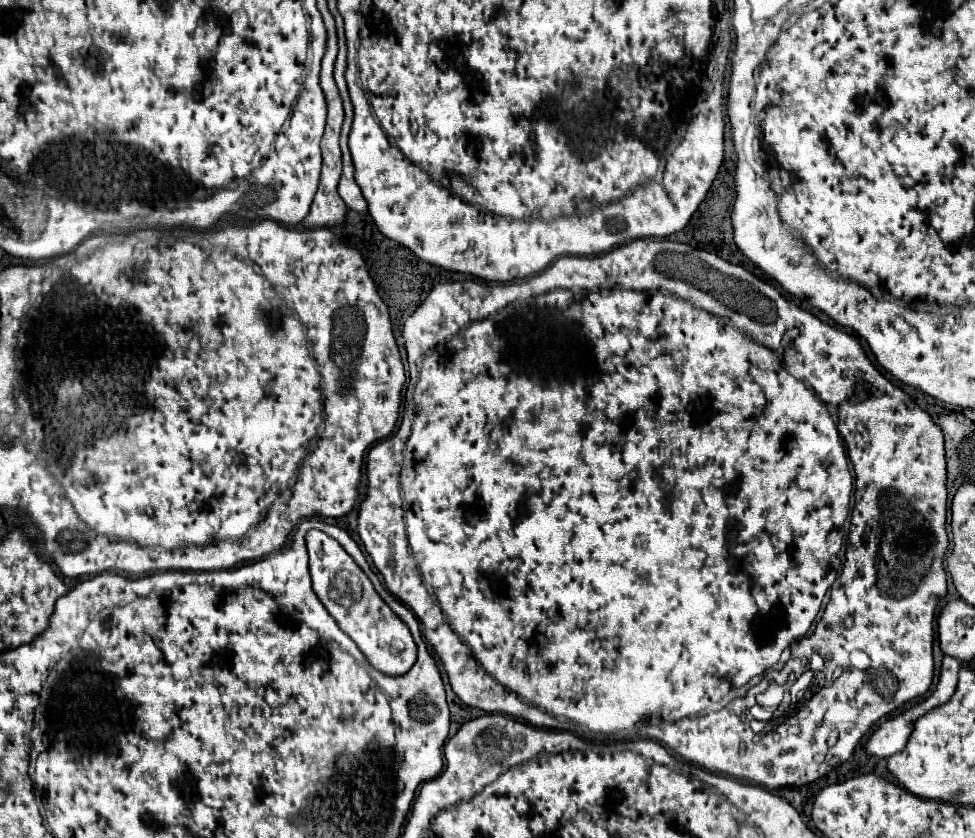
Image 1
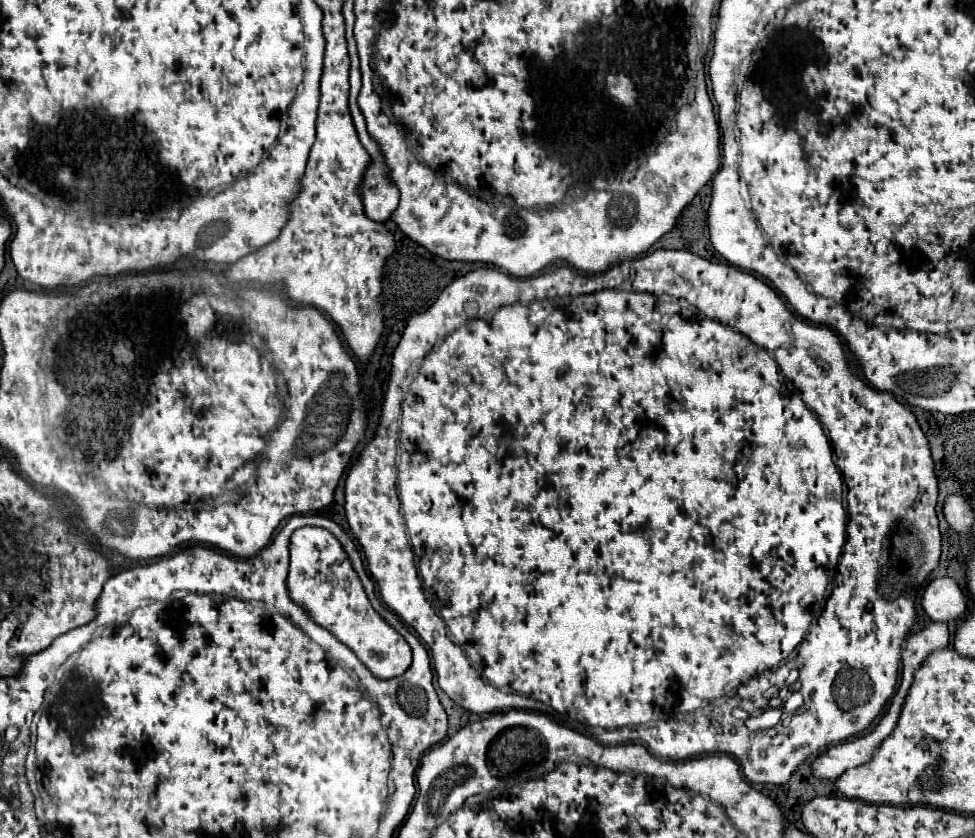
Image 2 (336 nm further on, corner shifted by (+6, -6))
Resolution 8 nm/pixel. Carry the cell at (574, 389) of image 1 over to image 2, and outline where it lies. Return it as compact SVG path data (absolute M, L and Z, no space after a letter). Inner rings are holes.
M663 248L651 254L637 256L635 262L633 260L619 262L613 264L609 270L589 276L569 266L561 266L551 270L549 274L541 274L533 278L515 278L499 272L497 268L484 266L451 282L439 294L439 298L433 302L429 310L413 316L407 322L403 338L393 354L379 426L375 430L375 436L365 444L357 462L351 466L345 480L347 520L353 536L357 538L359 546L367 556L368 570L379 586L379 594L383 602L395 614L399 614L403 622L411 626L425 642L425 646L431 650L439 686L457 706L473 714L485 714L499 708L545 712L545 704L547 704L555 708L559 714L569 714L579 722L585 722L589 726L601 726L601 728L637 726L637 724L661 720L647 728L639 726L639 728L621 728L621 730L605 730L605 732L601 732L599 728L589 728L589 732L599 742L605 744L629 742L633 738L637 742L643 742L649 748L649 752L653 752L663 760L687 760L693 756L711 754L715 746L715 752L727 752L735 756L737 764L741 766L741 772L749 782L761 782L761 784L785 784L801 762L827 750L827 744L843 742L867 730L869 724L883 710L885 702L893 696L899 676L901 644L915 622L917 588L925 582L931 570L939 566L939 558L941 558L941 534L939 534L935 504L937 504L935 468L927 446L927 438L921 426L917 424L915 414L905 404L901 404L893 394L875 390L873 386L867 386L861 378L857 378L855 370L847 366L841 340L829 328L805 322L799 316L795 316L769 284L765 284L763 280L755 278L749 272L741 272L729 264L709 262L687 250L663 250ZM625 280L631 280L633 290L649 290L649 294L609 290L609 286L621 286ZM589 290L601 290L601 292L589 294ZM557 294L565 294L565 296L555 298ZM567 294L581 294L581 296L567 296ZM653 294L657 296L669 294L673 298L685 298L689 304L697 306L703 314L697 308L689 306L687 302L677 302L677 300L667 302L665 298L657 298ZM543 298L551 298L551 300L543 300ZM509 302L517 302L517 304L509 304ZM505 304L509 304L509 316L501 316ZM497 306L501 308L497 310ZM459 326L461 330L457 330ZM739 332L749 336L757 344L749 342L749 338L741 336ZM763 348L773 352L773 358L777 362ZM419 361L421 364L417 368ZM779 368L789 380L785 376L779 376ZM793 384L801 394L795 392ZM403 388L405 388L405 400L403 400ZM823 430L829 440L825 438ZM833 452L837 458L835 462L833 462ZM835 464L841 468L843 478ZM843 480L848 488L847 512L843 508L843 496L841 496ZM845 528L847 528L846 532ZM893 530L899 532L899 542L897 538L893 540ZM905 534L911 534L911 538L905 538ZM845 538L847 538L846 542ZM915 540L919 542L919 546ZM837 562L839 562L839 574L837 574ZM831 582L833 582L833 592L825 604L825 594ZM821 610L823 614L811 623L815 614ZM805 630L807 630L806 634ZM799 642L801 648L797 658L789 660L785 668L787 670L795 668L801 674L801 694L805 704L795 714L791 714L789 720L775 726L775 732L769 732L773 734L773 738L768 735L759 738L751 731L774 726L772 714L778 714L779 723L781 710L768 708L760 716L749 717L745 723L741 719L736 719L731 730L733 716L729 714L729 706L711 706L711 708L707 706L711 700L729 694L731 690L735 690L739 684L753 678L755 674L761 674L777 666L795 650L795 646L799 646ZM495 686L513 688L513 692L517 694L497 690ZM521 694L531 698L525 698ZM669 714L671 716L681 714L681 716L671 718Z

